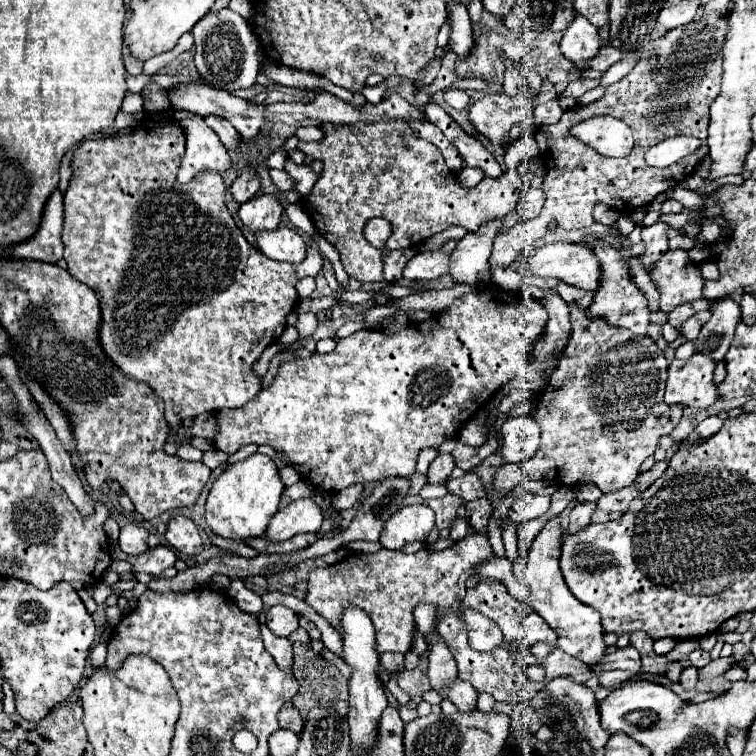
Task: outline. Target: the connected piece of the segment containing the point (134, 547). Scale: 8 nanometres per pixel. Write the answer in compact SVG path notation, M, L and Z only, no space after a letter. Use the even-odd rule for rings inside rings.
M128 523L120 529L120 537L118 537L118 545L124 553L128 555L140 555L148 549L148 529Z

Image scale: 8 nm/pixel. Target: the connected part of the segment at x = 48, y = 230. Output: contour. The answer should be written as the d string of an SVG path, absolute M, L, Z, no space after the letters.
M56 189L50 199L46 201L42 221L36 233L4 251L4 257L14 259L30 259L30 261L44 261L44 263L58 263L62 259L62 225L64 225L64 195Z

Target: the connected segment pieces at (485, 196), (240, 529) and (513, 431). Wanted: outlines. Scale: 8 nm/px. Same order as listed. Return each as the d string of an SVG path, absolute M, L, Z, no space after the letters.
M380 121L380 123L362 123L360 125L322 125L324 139L316 143L300 141L296 147L302 153L308 153L314 161L324 163L324 171L316 181L308 199L302 201L304 209L310 215L314 227L322 237L326 237L340 253L340 261L346 273L352 279L362 283L382 281L382 249L372 247L362 229L370 217L384 217L392 223L392 237L386 243L388 251L418 247L432 235L448 229L450 225L462 225L468 231L476 231L488 221L502 219L508 215L520 199L520 175L516 169L506 171L500 179L482 179L474 189L462 189L456 181L456 175L446 169L442 153L436 145L426 139L414 137L412 129L404 121Z
M254 453L240 463L228 465L214 481L206 501L208 527L220 537L228 537L236 541L264 535L270 519L278 511L284 487L286 485L280 479L276 463L260 453Z
M532 415L508 417L502 425L500 455L504 463L520 463L536 455L540 447L540 427Z

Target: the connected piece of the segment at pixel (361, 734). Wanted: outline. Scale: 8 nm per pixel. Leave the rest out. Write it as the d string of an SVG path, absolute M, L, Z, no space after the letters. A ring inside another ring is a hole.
M356 605L344 607L344 613L340 617L340 635L342 635L342 659L346 665L352 669L352 675L348 679L350 683L350 713L348 713L348 725L350 725L350 739L352 739L352 751L356 747L372 745L376 739L376 727L382 709L388 707L382 683L378 679L378 669L380 669L380 655L376 651L376 633L370 617L364 613L364 609Z

